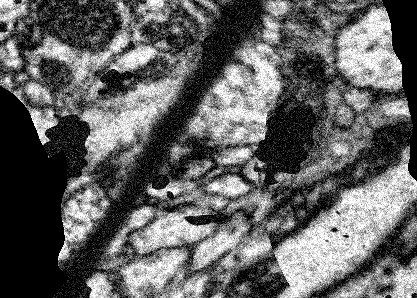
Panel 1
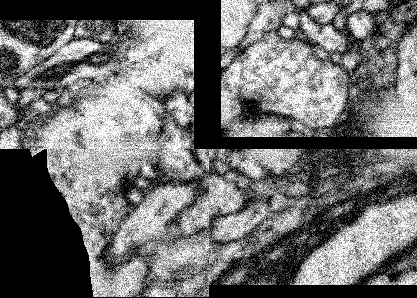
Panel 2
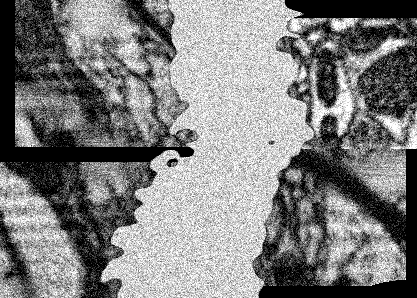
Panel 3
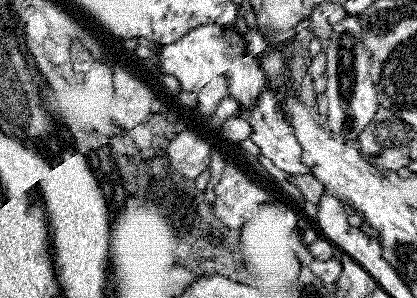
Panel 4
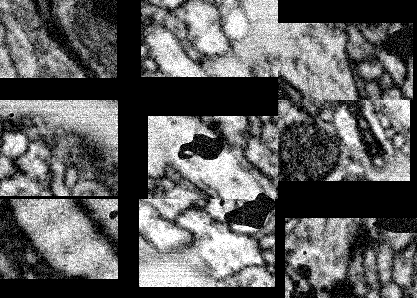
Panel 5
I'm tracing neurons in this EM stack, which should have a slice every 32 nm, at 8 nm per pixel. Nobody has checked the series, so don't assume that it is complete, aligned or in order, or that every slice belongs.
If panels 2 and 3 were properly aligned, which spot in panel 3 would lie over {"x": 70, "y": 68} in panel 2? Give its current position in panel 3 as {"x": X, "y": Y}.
{"x": 328, "y": 100}

